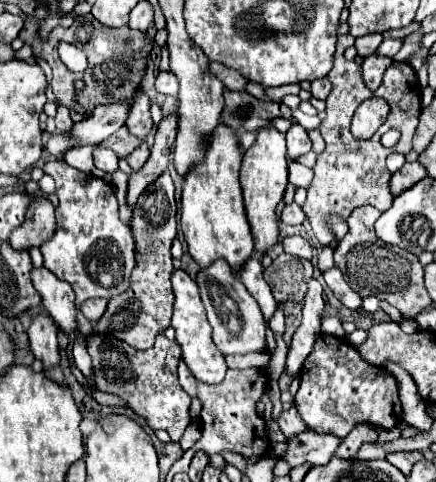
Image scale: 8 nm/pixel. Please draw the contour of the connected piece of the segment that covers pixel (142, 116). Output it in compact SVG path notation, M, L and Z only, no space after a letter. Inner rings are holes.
M138 87L136 95L134 95L134 105L130 109L130 115L128 115L128 123L126 127L130 129L132 135L138 135L142 139L146 139L146 135L150 133L152 129L152 117L150 117L150 97L144 93L142 87Z

